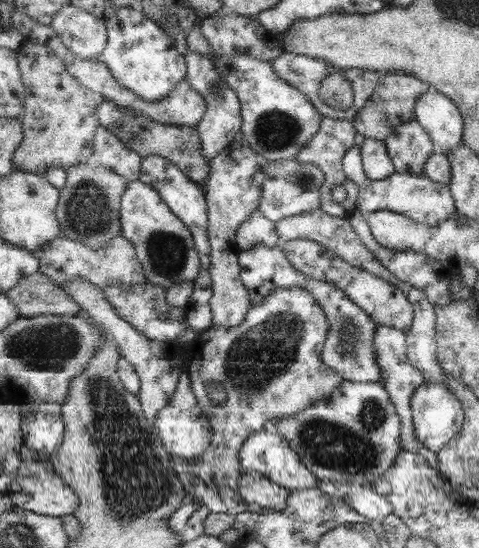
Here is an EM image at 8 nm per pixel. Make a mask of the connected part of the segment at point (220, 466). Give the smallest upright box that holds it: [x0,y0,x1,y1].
[188,287,343,490]

